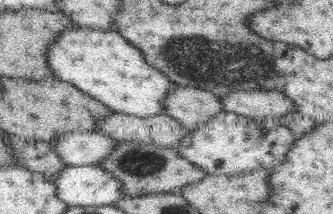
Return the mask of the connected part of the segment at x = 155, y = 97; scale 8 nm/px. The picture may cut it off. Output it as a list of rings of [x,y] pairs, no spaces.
[[[71,24],[60,34],[47,52],[55,80],[71,82],[93,100],[105,104],[111,112],[133,116],[164,114],[163,101],[177,85],[164,72],[151,66],[144,54],[118,30],[101,30]]]

